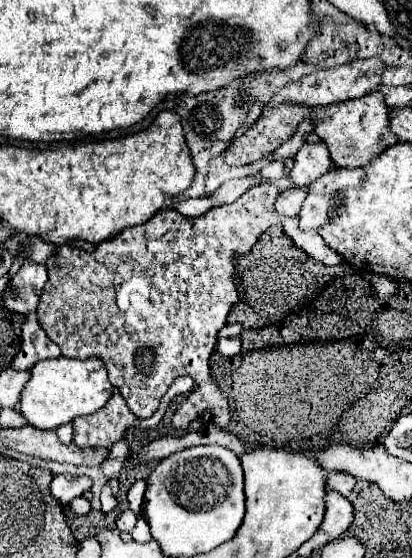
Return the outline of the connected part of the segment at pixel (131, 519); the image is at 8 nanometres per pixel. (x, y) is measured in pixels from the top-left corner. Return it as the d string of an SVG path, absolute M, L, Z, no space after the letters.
M124 512L124 514L120 514L120 518L118 518L118 522L116 522L116 526L118 526L120 532L132 532L132 530L134 530L134 524L136 524L134 512Z

